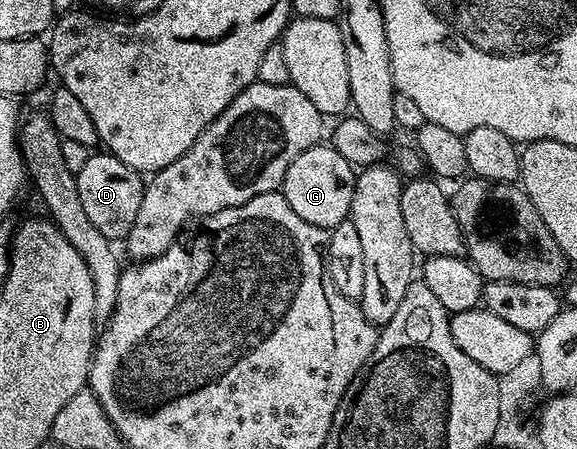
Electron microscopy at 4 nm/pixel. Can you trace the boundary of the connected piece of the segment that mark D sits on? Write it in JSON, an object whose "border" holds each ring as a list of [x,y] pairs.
{"border":[[[91,153],[88,164],[80,168],[76,175],[76,188],[80,192],[80,201],[84,203],[84,213],[92,224],[96,224],[96,229],[112,240],[124,240],[128,232],[132,232],[132,224],[136,224],[136,215],[140,213],[140,200],[146,191],[144,178],[115,154],[101,153]]]}

